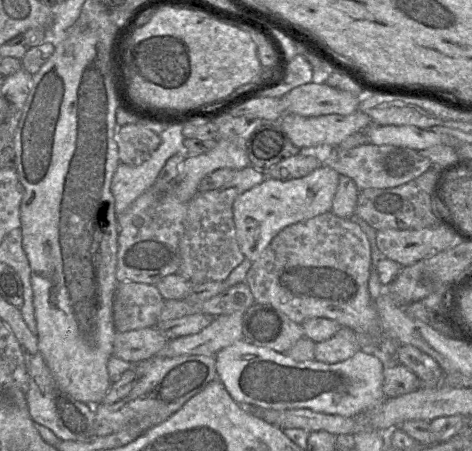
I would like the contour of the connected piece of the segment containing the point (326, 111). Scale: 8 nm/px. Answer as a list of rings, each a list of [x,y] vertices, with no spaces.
[[[311,82],[296,87],[285,95],[286,113],[305,117],[349,115],[358,110],[361,98],[336,90],[325,82]]]

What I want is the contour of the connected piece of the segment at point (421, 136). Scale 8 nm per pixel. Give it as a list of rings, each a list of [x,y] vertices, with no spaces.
[[[415,126],[367,127],[367,143],[374,145],[402,146],[421,151],[442,144],[440,135]]]

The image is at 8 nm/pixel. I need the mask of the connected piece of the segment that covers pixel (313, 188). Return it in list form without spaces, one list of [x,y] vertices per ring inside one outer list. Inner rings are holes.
[[[321,165],[302,178],[265,178],[260,184],[240,194],[233,203],[233,216],[237,241],[245,257],[252,262],[258,260],[285,227],[331,211],[339,177],[336,170]]]

